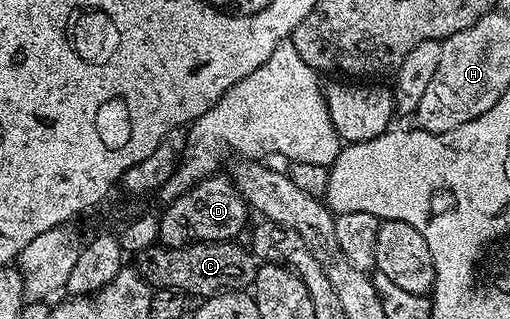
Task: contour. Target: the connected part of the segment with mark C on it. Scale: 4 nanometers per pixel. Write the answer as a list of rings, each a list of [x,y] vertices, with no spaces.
[[[235,240],[230,241],[203,241],[202,243],[194,243],[193,245],[187,245],[186,247],[170,247],[167,249],[166,246],[161,245],[159,243],[155,245],[151,245],[150,247],[146,247],[146,251],[142,251],[141,253],[135,254],[134,257],[134,267],[139,271],[141,277],[144,278],[145,281],[148,282],[149,285],[152,286],[153,290],[157,289],[179,289],[181,293],[185,295],[191,295],[193,293],[196,296],[196,299],[207,299],[210,297],[216,297],[220,293],[235,293],[237,291],[244,291],[251,286],[252,281],[256,278],[256,267],[258,264],[257,258],[253,257],[251,252],[247,248],[244,249],[237,243]]]

